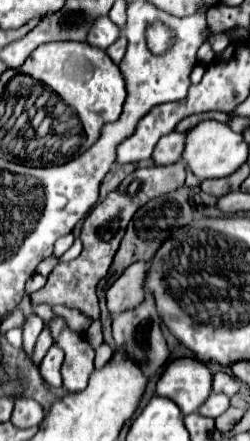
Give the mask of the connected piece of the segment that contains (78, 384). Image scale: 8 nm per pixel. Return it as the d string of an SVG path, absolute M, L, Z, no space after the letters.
M54 317L48 323L48 331L54 337L54 345L64 351L62 379L68 391L82 391L88 385L88 377L94 371L94 349L82 333L70 331L62 317Z

